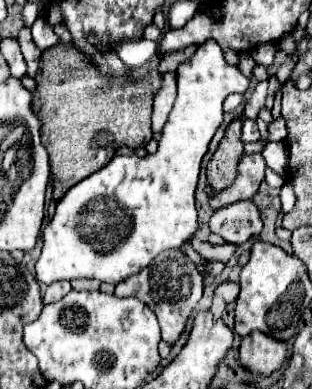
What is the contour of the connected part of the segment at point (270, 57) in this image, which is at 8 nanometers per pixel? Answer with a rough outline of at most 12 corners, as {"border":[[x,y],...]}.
{"border":[[260,44],[250,52],[256,64],[270,66],[276,44]]}

